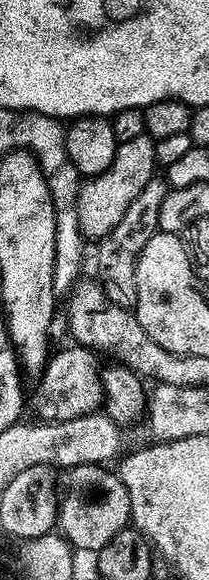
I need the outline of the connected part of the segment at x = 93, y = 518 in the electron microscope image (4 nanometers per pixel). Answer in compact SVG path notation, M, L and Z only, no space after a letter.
M86 463L66 472L57 523L62 535L74 548L98 553L132 522L129 493L118 474L107 469L97 463Z

